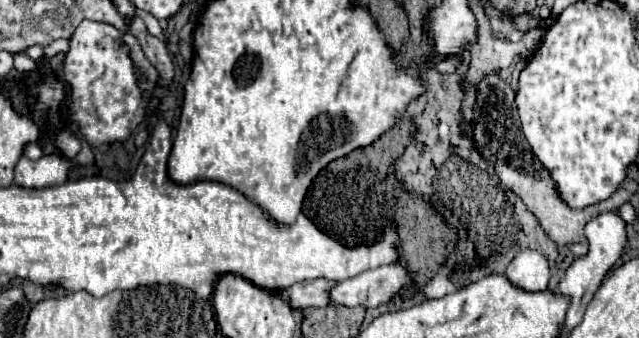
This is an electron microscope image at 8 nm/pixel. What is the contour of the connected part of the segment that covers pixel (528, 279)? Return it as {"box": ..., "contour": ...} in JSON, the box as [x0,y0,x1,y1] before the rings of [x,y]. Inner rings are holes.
{"box":[505,249,549,291],"contour":[[[525,249],[509,263],[505,277],[523,291],[545,291],[549,283],[547,259],[537,251]]]}

